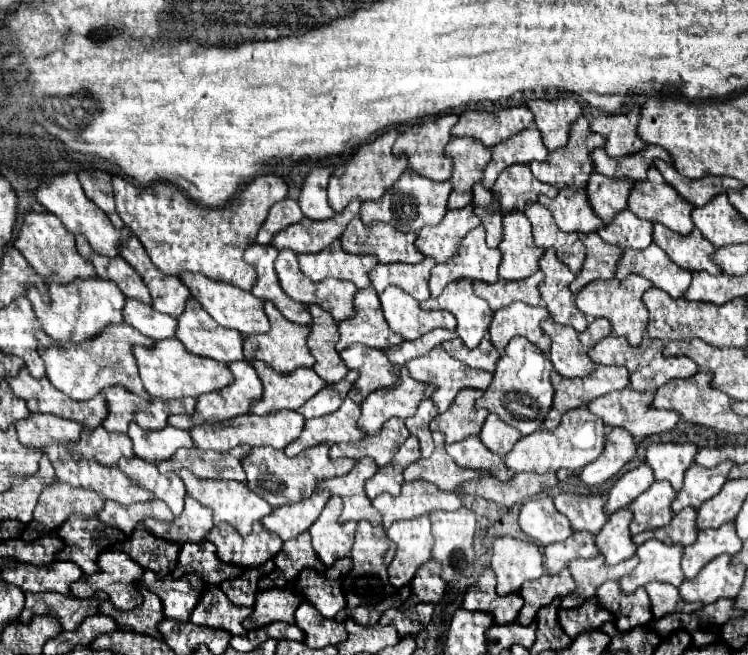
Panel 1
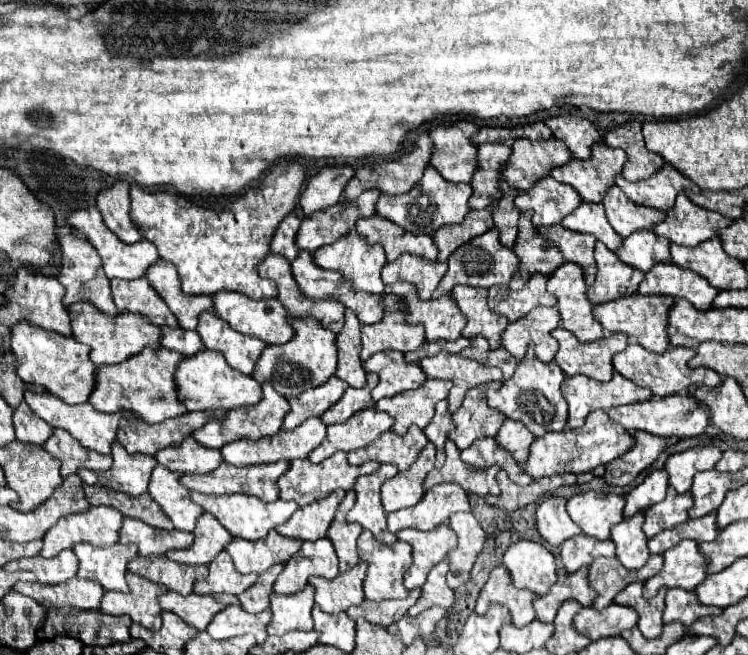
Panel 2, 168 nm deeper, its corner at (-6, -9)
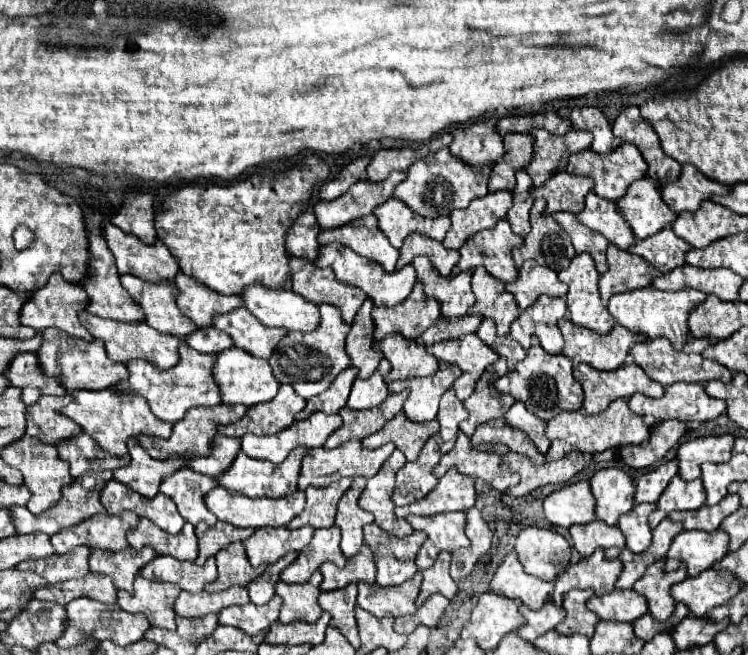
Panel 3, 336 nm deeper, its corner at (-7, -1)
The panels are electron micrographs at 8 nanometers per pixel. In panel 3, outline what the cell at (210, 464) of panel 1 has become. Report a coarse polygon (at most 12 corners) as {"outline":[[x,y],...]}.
{"outline":[[305,447],[283,463],[239,451],[217,483],[229,493],[285,497],[297,489]]}

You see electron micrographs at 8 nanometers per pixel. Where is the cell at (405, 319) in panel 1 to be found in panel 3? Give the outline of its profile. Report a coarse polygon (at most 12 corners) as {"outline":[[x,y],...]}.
{"outline":[[427,257],[411,263],[423,293],[435,297],[445,319],[473,305],[471,273],[439,277]]}

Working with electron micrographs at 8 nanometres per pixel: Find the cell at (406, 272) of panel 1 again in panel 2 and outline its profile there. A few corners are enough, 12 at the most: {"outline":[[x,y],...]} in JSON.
{"outline":[[404,253],[386,263],[382,281],[398,279],[430,299],[448,263]]}

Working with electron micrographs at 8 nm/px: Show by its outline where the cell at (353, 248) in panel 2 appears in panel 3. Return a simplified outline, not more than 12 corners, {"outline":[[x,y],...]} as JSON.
{"outline":[[373,215],[321,231],[319,243],[341,243],[389,273],[399,251]]}

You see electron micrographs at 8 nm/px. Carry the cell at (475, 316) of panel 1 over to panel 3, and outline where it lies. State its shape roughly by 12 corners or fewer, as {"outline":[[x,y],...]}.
{"outline":[[473,269],[469,315],[493,319],[507,335],[519,307],[505,283]]}

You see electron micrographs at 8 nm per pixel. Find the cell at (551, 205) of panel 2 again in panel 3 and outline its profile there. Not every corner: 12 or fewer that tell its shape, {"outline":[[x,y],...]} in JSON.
{"outline":[[555,173],[531,195],[547,201],[545,215],[579,213],[593,189],[589,177]]}

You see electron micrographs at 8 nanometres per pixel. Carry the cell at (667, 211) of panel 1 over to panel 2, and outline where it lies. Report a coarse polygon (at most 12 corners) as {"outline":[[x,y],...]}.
{"outline":[[684,193],[654,233],[696,247],[732,219],[698,207]]}

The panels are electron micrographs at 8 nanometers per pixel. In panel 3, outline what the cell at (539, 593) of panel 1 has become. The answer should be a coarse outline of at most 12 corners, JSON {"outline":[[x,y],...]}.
{"outline":[[603,551],[569,565],[555,579],[553,605],[569,589],[611,593],[621,573],[619,559]]}

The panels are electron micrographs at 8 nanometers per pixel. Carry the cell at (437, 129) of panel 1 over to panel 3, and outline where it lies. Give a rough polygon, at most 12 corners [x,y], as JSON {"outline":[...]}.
{"outline":[[495,119],[453,129],[453,157],[473,169],[503,157]]}

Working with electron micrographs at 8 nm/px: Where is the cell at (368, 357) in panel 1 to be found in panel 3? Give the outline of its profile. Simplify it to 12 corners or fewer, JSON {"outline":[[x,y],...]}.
{"outline":[[401,335],[375,349],[391,363],[385,383],[433,375],[439,361]]}

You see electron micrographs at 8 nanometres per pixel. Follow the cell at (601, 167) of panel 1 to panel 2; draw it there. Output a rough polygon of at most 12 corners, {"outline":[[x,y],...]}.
{"outline":[[664,165],[648,181],[616,185],[638,205],[660,211],[674,207],[680,191],[698,193],[700,187]]}

